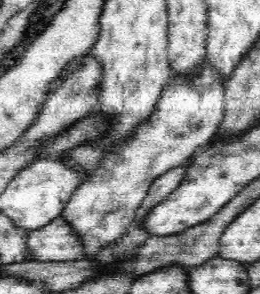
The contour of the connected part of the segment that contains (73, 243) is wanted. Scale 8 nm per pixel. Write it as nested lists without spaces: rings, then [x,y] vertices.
[[[63,215],[29,234],[29,261],[71,261],[85,257],[85,243]]]

